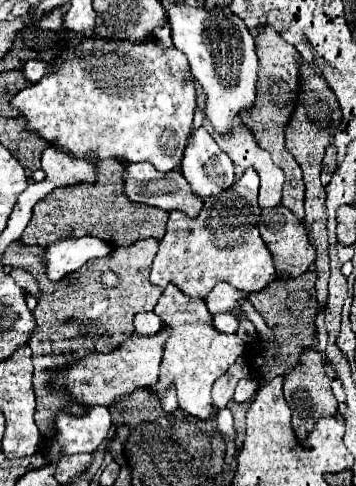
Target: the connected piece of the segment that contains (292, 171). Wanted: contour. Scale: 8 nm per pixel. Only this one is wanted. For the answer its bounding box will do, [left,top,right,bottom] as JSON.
[243,26,303,220]

